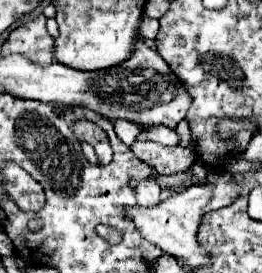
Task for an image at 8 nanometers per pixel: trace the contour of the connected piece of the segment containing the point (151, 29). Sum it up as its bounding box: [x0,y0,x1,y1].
[139,16,159,40]

